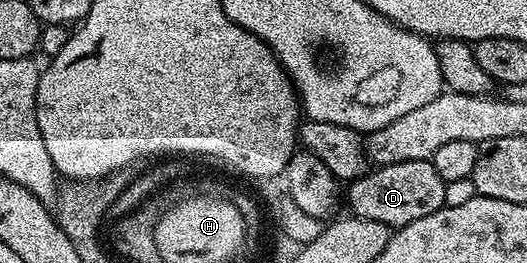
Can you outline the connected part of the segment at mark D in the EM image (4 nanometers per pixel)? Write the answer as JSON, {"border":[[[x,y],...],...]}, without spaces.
{"border":[[[432,160],[373,167],[363,176],[348,182],[348,212],[354,217],[375,219],[375,223],[383,223],[390,230],[396,231],[407,223],[415,223],[415,219],[423,219],[423,215],[431,215],[443,208],[447,203],[445,189],[447,183],[441,178],[439,171],[435,171]]]}

